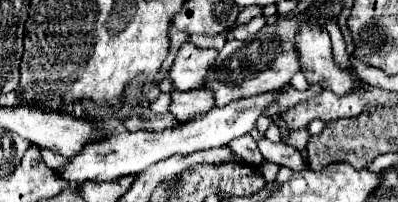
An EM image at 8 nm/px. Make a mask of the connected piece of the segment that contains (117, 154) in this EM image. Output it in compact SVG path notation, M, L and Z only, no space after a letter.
M282 88L274 90L274 92L262 92L262 94L256 94L250 98L242 98L242 100L230 102L226 106L216 106L208 114L196 116L194 120L188 120L174 130L162 130L162 132L124 130L124 132L112 134L110 138L104 138L100 142L90 142L88 146L84 146L84 150L80 150L80 154L76 154L76 158L70 158L58 170L58 174L66 182L78 182L78 184L82 184L86 180L116 180L116 178L122 178L128 174L140 174L150 164L170 158L174 154L190 154L196 150L226 146L230 140L248 134L256 126L256 120L262 116L262 110L272 106L276 102L276 98L280 96L280 92L282 92Z

